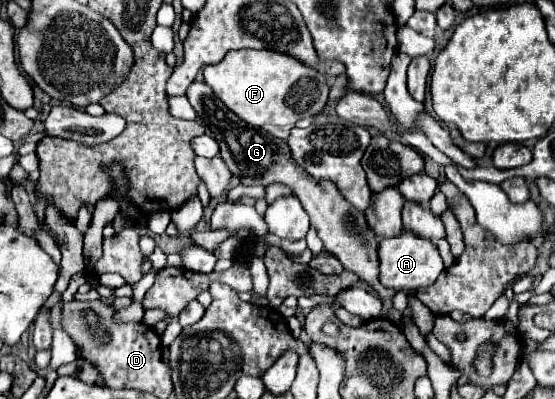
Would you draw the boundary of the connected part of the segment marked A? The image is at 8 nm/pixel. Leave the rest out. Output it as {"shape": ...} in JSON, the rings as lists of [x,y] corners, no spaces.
{"shape":[[[402,232],[400,236],[382,240],[378,244],[378,260],[380,260],[378,280],[382,286],[392,290],[418,290],[422,286],[430,286],[444,270],[438,248],[426,238],[420,238],[412,232]]]}

